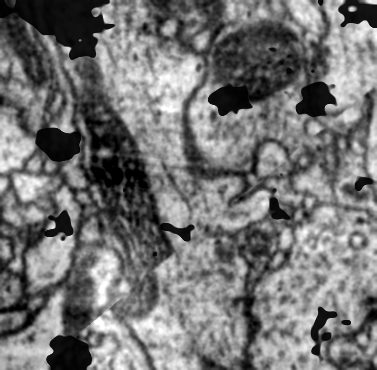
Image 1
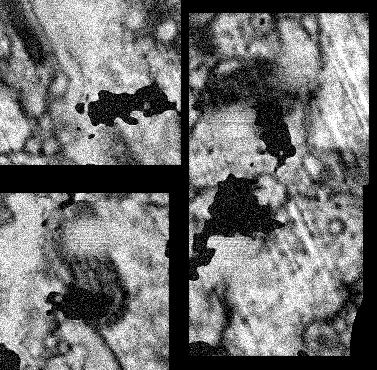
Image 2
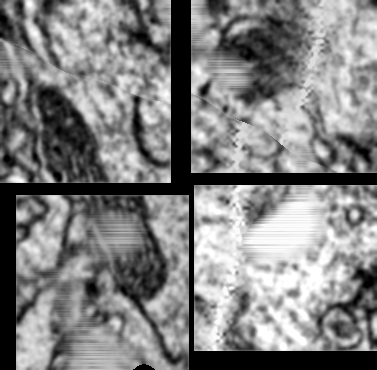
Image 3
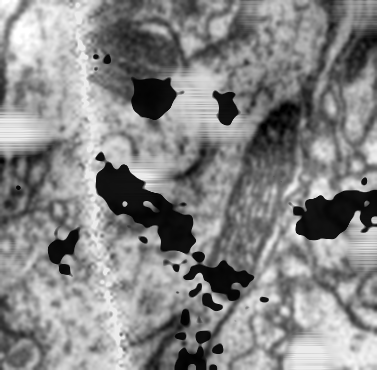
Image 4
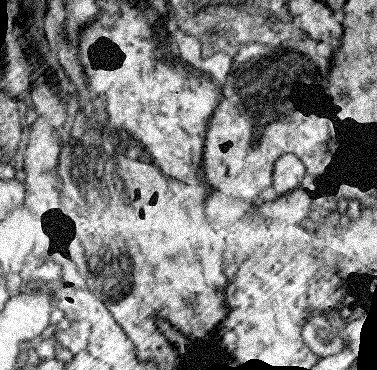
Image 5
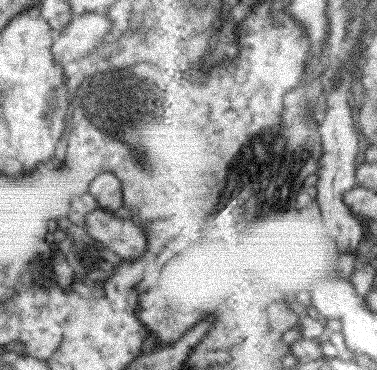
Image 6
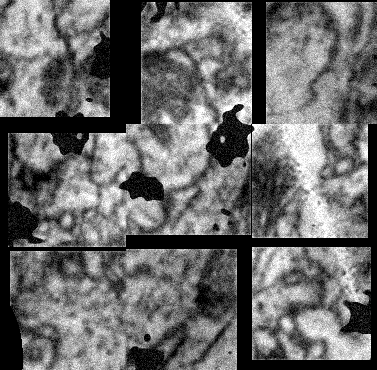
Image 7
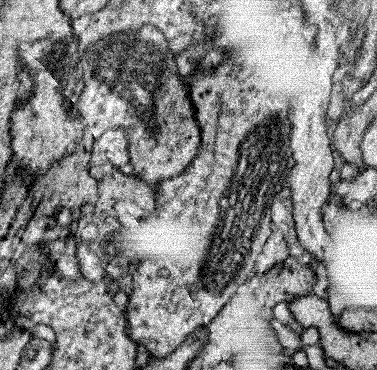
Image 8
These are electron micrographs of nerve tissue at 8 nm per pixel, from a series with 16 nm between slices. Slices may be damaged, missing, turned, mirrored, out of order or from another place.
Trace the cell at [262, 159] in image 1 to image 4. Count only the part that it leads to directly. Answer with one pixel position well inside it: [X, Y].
[118, 152]

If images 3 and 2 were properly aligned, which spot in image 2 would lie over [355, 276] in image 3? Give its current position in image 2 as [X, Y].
[337, 288]

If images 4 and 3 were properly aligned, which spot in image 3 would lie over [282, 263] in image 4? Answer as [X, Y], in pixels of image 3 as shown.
[90, 263]

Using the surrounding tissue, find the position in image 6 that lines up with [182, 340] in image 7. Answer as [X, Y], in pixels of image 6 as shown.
[215, 324]

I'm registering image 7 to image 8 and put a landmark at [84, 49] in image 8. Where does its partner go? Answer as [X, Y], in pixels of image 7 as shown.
[81, 66]

